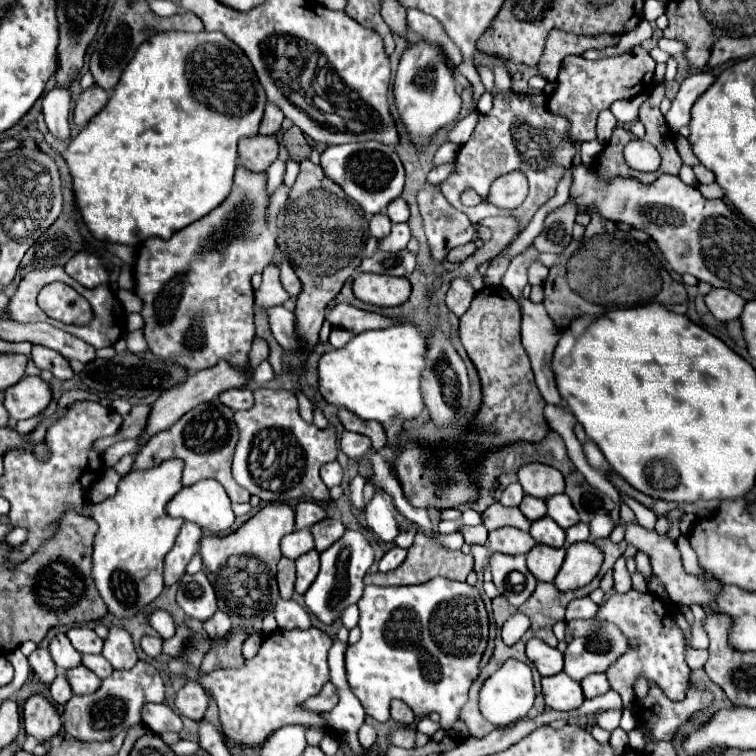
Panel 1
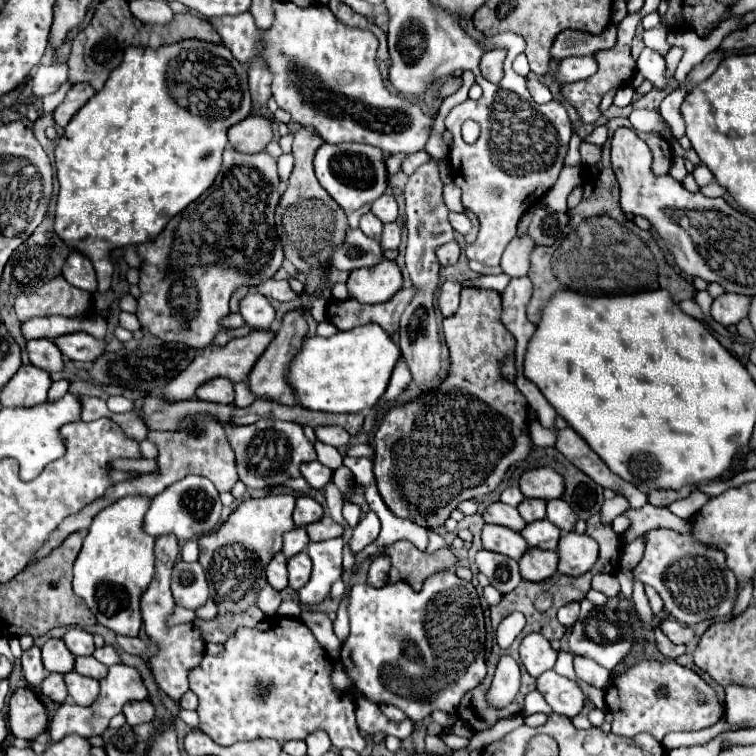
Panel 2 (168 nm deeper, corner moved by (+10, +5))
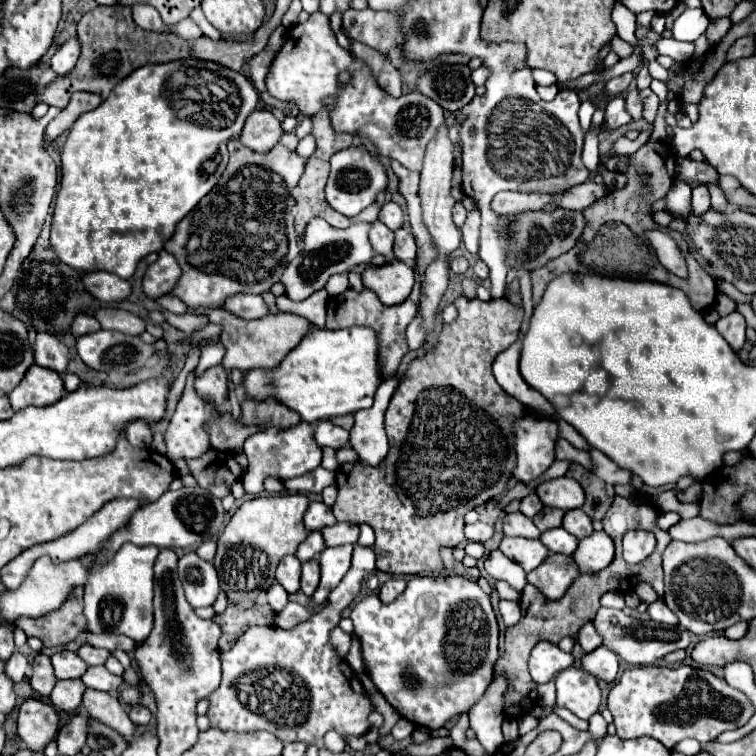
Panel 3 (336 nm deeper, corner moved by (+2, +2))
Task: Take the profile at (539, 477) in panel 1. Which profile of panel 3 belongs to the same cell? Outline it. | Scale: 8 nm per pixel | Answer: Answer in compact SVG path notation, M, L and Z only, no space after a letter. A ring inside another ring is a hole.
M568 476L542 482L540 486L536 486L536 494L544 502L544 506L552 506L560 510L574 510L584 504L582 486Z

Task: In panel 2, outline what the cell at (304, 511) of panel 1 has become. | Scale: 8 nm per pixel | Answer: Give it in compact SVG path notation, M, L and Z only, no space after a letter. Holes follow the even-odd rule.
M298 497L296 509L294 509L294 525L306 527L318 519L324 517L324 509L320 503L316 503L312 497Z

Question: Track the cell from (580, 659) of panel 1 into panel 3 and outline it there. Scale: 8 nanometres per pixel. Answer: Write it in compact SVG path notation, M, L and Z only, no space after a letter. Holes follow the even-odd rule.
M600 608L594 618L594 626L596 632L602 636L602 646L614 650L614 654L628 664L654 664L668 652L674 652L678 648L686 650L692 642L692 634L678 626L666 626L654 620L636 620L626 616L622 610L612 608Z

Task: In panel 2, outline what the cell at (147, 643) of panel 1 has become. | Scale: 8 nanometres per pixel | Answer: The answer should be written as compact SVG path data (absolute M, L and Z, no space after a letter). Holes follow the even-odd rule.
M124 497L102 509L94 517L74 563L74 593L86 603L100 625L128 637L138 637L142 627L140 597L154 577L154 537L142 533L142 517L148 505L148 497Z

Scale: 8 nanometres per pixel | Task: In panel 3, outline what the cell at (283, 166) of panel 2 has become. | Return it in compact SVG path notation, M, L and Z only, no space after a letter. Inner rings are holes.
M310 134L310 136L306 136L304 140L300 140L300 144L298 144L298 148L296 148L296 154L302 156L302 158L308 158L308 156L314 152L314 148L316 148L316 144L314 144L314 138L312 138L312 134Z

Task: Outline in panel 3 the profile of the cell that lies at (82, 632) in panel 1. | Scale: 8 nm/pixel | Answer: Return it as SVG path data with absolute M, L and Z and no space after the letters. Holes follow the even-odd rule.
M82 644L78 650L78 656L88 664L88 666L96 666L96 664L104 664L106 658L110 656L110 652L106 648L96 648L90 644Z

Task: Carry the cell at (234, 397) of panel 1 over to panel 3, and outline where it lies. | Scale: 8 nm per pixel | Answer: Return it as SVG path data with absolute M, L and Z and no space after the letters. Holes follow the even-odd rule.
M214 366L206 370L200 378L196 378L194 388L202 400L210 400L216 406L222 406L228 402L228 372L222 366Z

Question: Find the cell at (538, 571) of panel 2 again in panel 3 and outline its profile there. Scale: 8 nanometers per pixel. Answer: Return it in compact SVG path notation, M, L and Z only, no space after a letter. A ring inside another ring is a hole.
M550 554L534 572L528 572L528 582L534 584L546 598L558 600L572 580L578 576L578 568L572 556Z

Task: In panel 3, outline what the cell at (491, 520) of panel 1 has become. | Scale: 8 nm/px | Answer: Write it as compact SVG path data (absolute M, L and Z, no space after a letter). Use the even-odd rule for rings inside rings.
M512 512L512 514L504 516L504 534L506 536L522 536L522 538L538 538L540 530L522 512Z

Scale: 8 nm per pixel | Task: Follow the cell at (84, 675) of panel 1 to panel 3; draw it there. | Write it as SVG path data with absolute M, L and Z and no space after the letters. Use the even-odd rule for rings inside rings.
M86 688L84 696L82 696L82 706L88 710L88 714L94 720L114 728L126 740L130 740L130 736L138 734L138 726L128 718L128 714L124 712L118 698L112 696L110 692L98 692L98 690Z

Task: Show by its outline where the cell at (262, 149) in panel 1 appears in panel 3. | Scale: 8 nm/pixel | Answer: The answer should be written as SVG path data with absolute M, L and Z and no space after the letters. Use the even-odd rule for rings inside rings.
M254 110L248 116L238 140L244 146L252 148L254 152L270 152L270 148L280 142L282 134L284 134L284 130L280 128L280 122L276 120L276 116L272 112Z

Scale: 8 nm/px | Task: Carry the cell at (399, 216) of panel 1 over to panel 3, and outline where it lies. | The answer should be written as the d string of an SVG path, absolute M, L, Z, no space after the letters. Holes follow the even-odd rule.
M386 202L380 208L380 222L384 222L390 230L398 230L402 226L402 208L396 202Z

